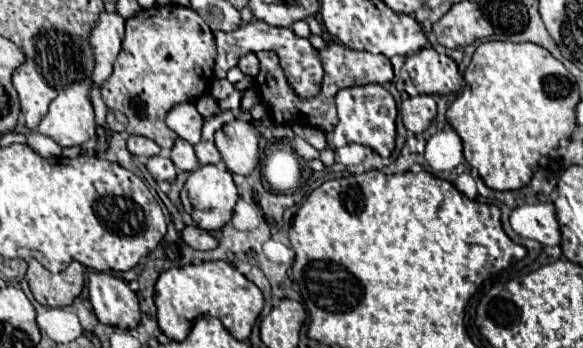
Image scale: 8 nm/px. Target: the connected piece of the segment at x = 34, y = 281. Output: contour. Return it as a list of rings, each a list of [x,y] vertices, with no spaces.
[[[29,260],[27,282],[33,298],[43,306],[69,306],[83,290],[83,266],[71,262],[63,272],[51,274],[37,260]]]

